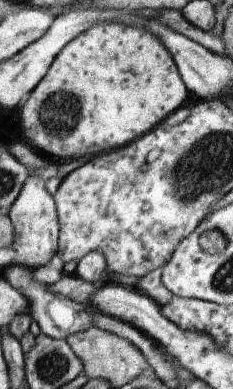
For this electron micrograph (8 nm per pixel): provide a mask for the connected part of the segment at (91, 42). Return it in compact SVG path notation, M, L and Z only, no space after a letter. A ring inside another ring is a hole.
M98 22L62 48L46 75L31 91L20 111L22 132L32 141L32 148L54 159L104 153L152 131L170 111L180 107L189 90L184 84L173 54L154 32L124 22Z

